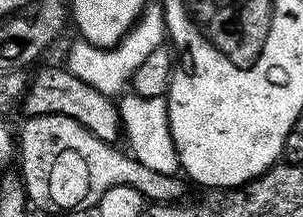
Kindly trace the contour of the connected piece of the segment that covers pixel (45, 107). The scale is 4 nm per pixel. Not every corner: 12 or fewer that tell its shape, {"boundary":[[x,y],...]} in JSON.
{"boundary":[[64,65],[28,79],[20,109],[58,114],[116,143],[118,103]]}

